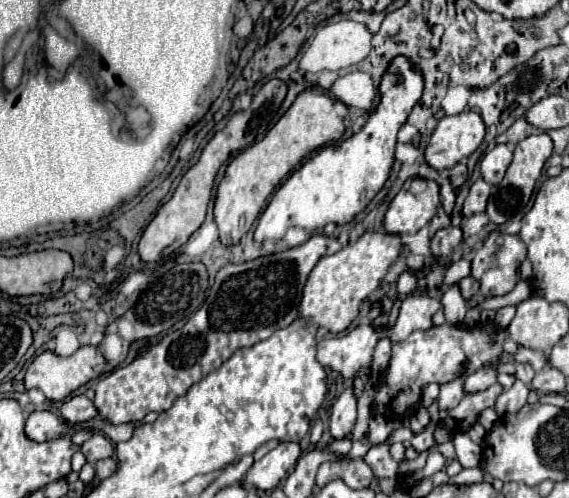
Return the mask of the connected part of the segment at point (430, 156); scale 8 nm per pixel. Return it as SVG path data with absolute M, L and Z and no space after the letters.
M477 112L443 116L425 148L425 162L435 168L451 168L477 150L485 136L485 124Z

